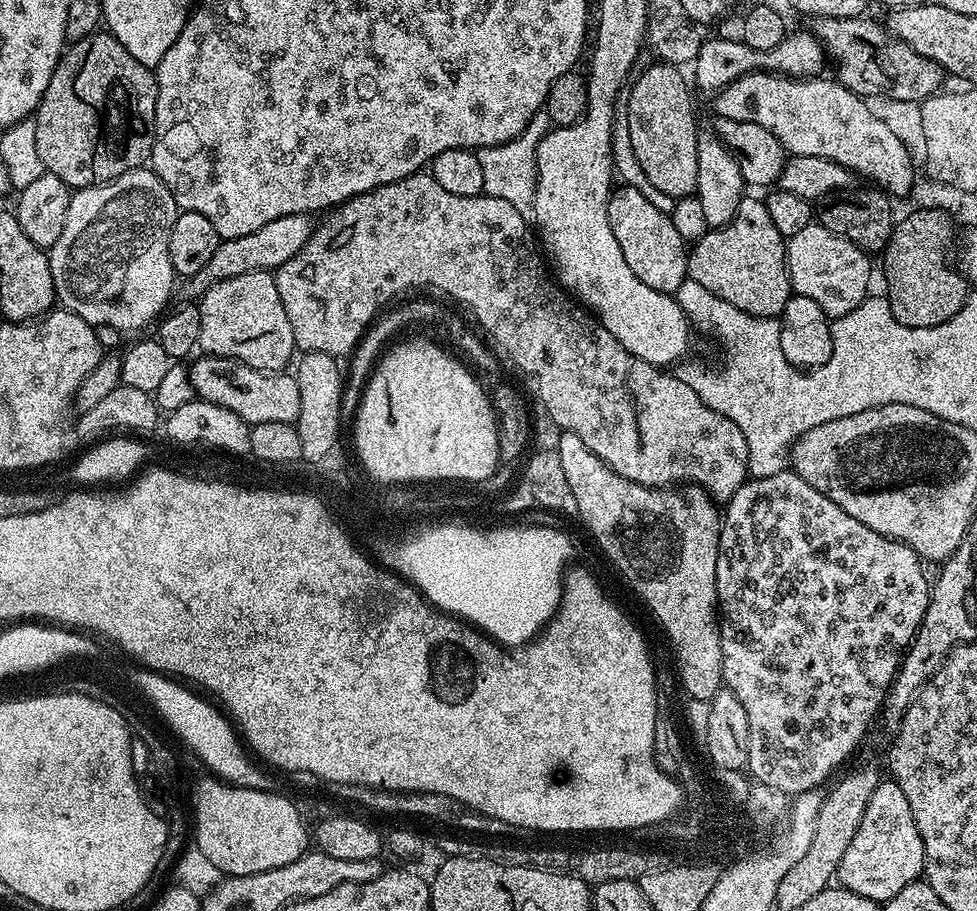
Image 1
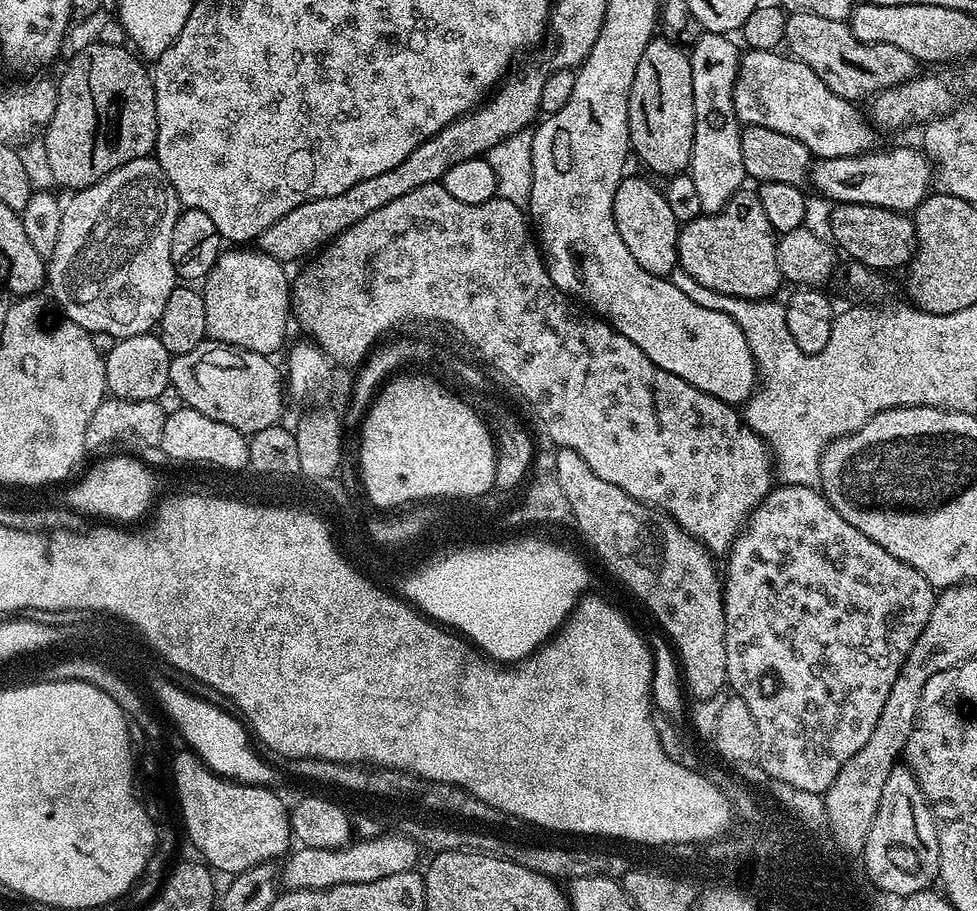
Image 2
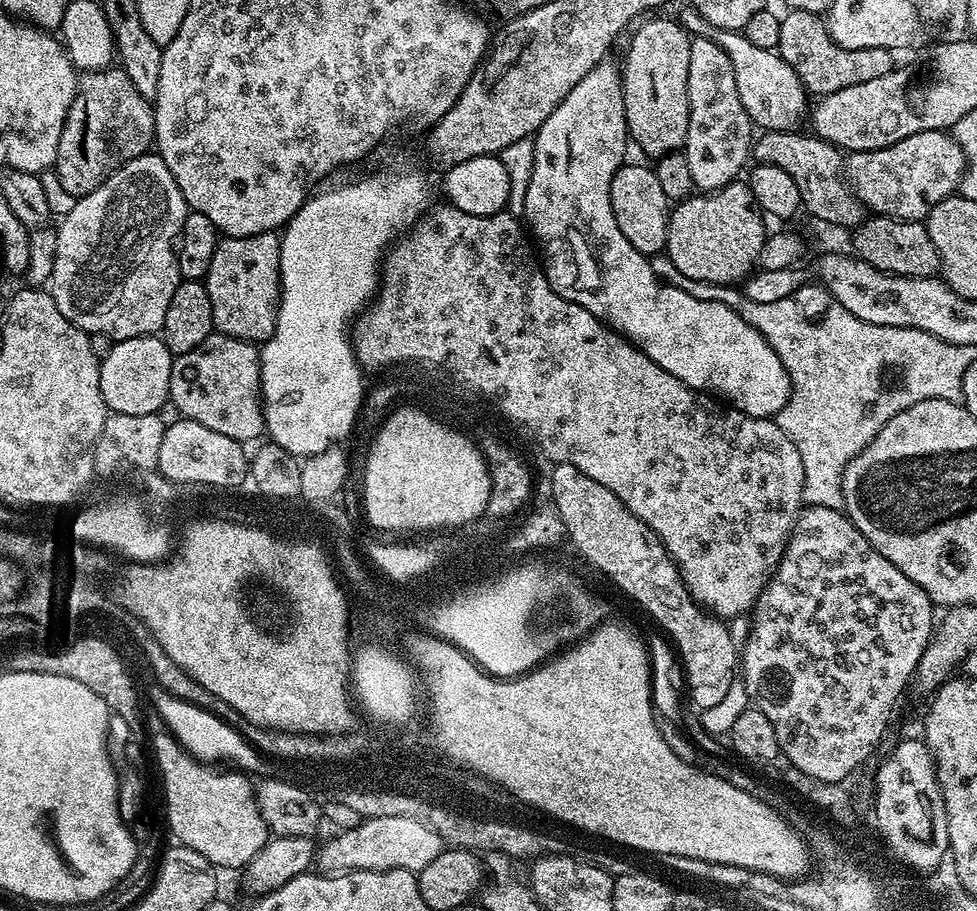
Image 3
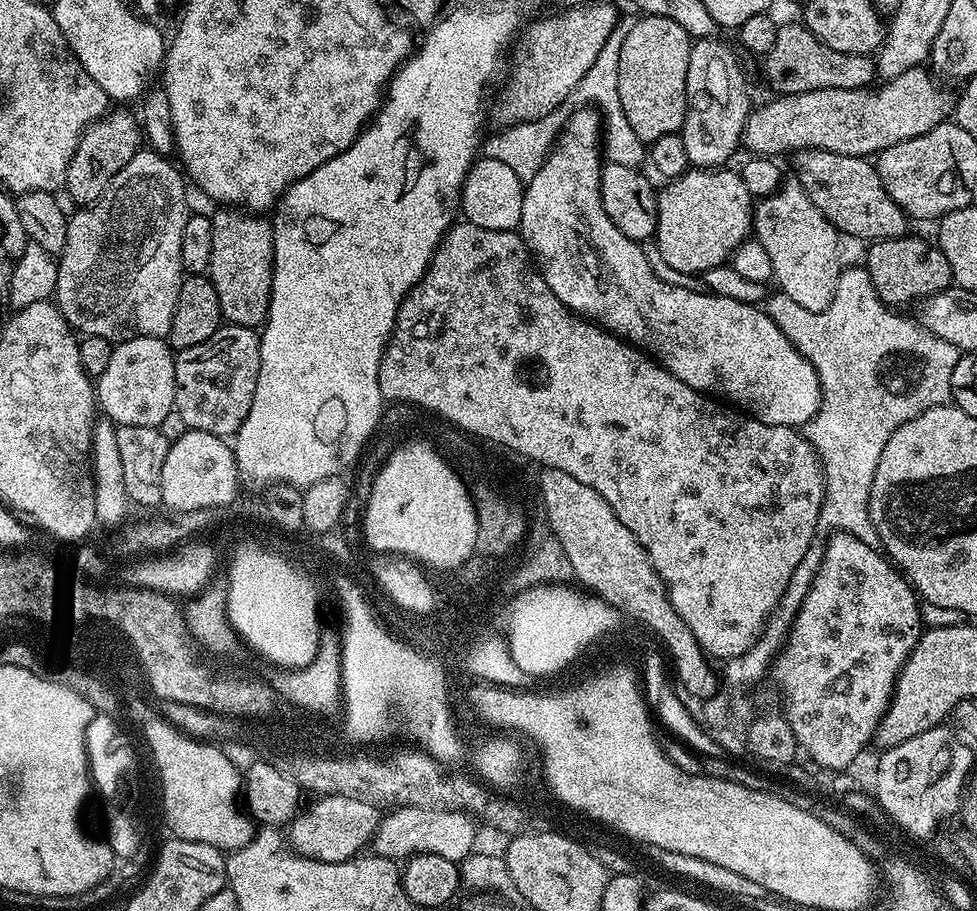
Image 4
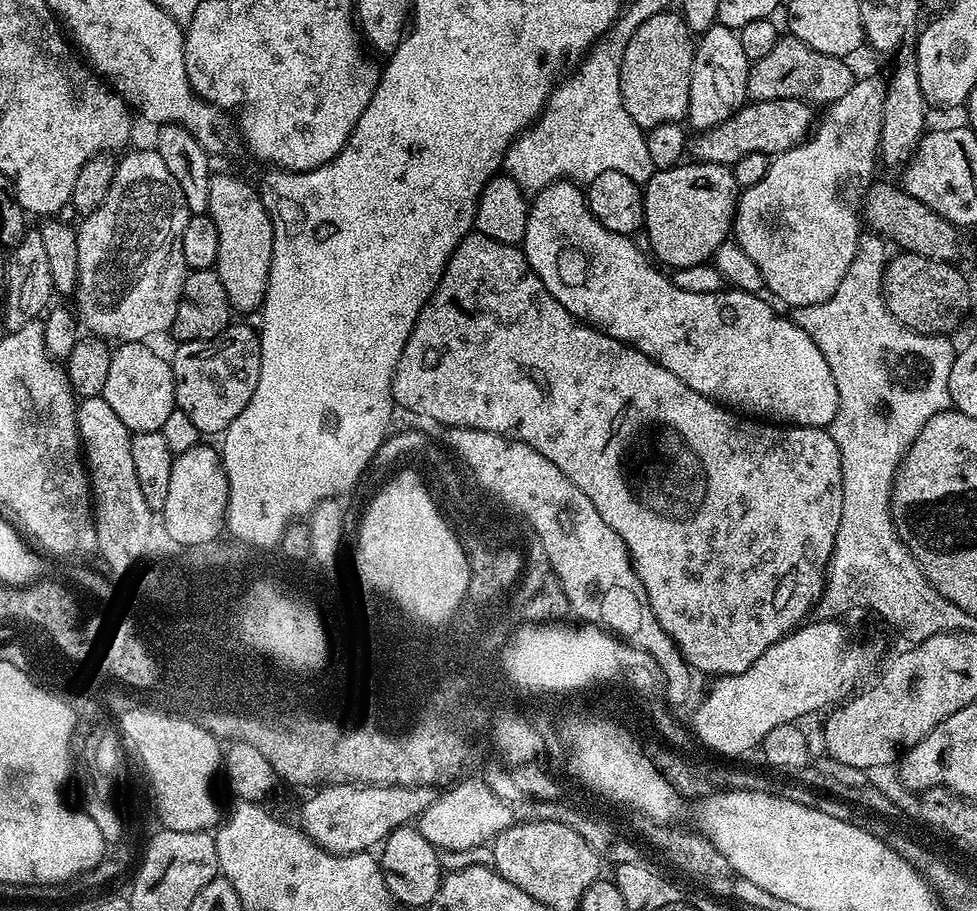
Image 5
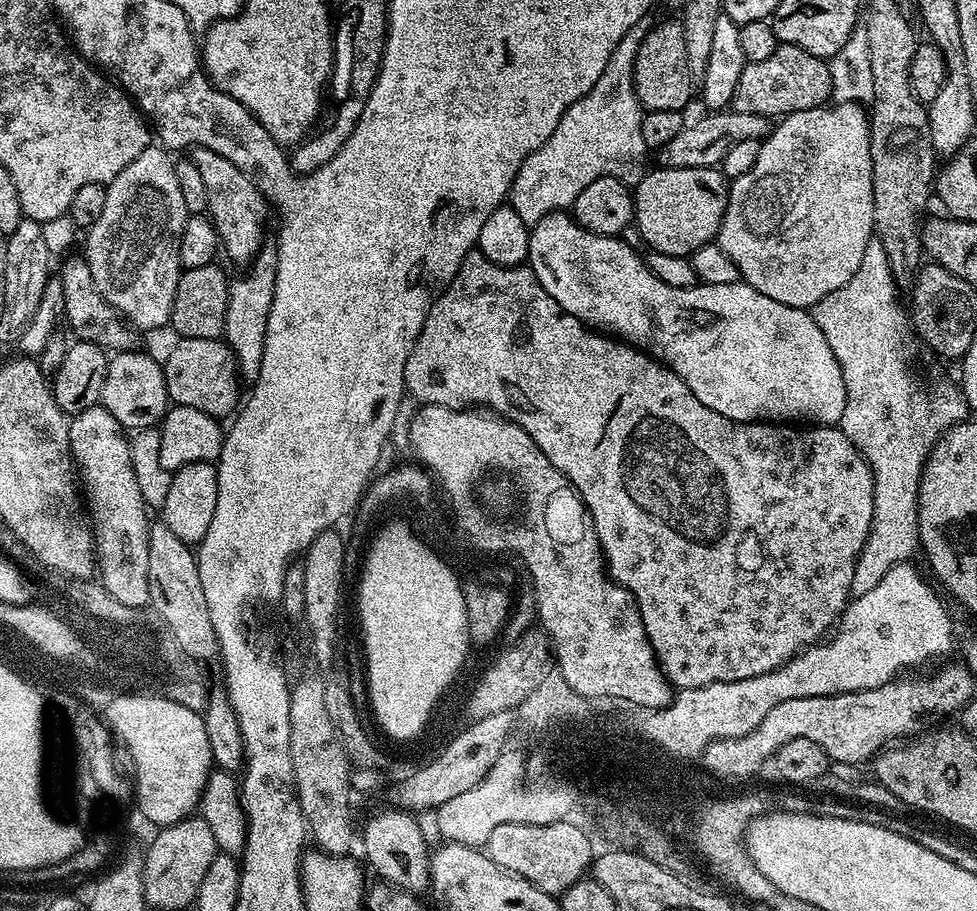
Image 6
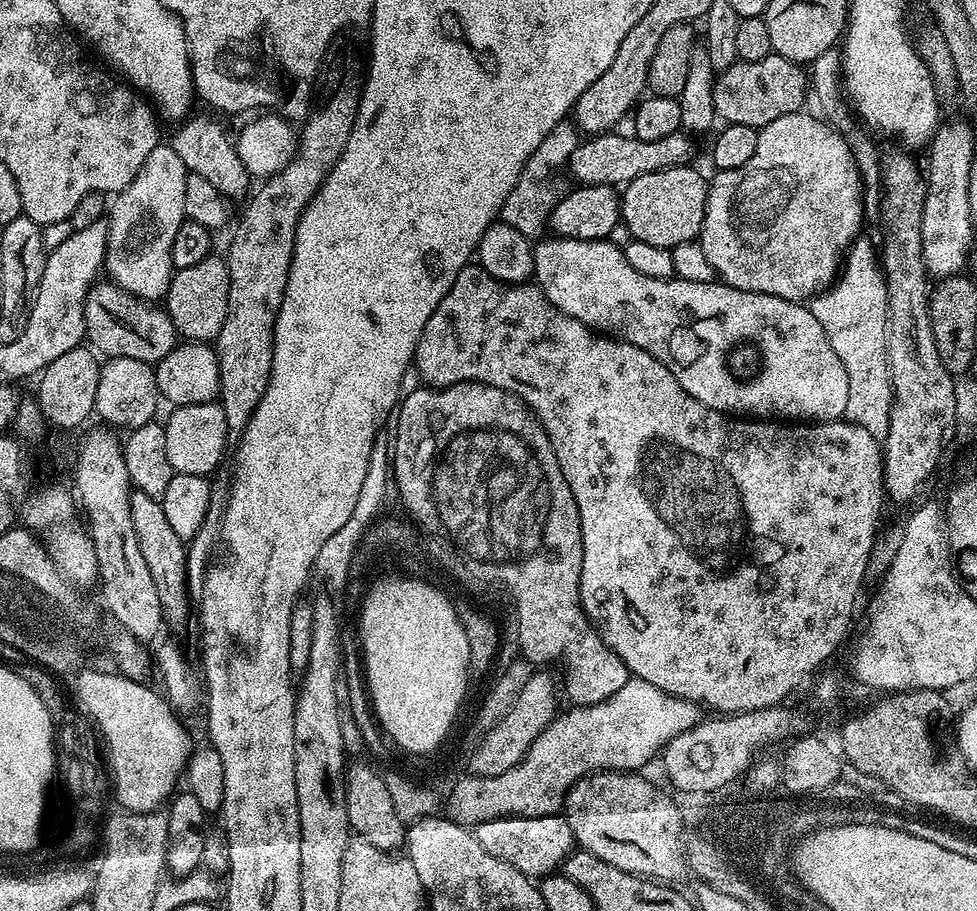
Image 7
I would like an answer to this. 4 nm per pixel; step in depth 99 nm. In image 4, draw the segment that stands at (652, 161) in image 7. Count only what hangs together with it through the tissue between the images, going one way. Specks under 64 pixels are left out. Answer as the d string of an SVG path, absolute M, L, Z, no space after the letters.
M927 67L910 68L892 80L883 81L879 86L881 88L873 87L871 90L810 90L789 96L777 95L772 98L776 100L762 105L761 108L753 107L749 111L748 121L744 123L743 147L748 147L749 153L769 158L780 158L783 152L791 153L801 148L821 148L834 154L868 158L873 154L885 152L898 142L906 142L910 138L926 134L953 115L954 96L943 88L945 85Z

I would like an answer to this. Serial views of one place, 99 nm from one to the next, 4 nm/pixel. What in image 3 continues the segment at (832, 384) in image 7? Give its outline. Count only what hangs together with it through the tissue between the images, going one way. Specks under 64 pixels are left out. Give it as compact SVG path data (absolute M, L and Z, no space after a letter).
M605 62L594 66L594 70L590 70L590 74L586 74L586 78L582 78L582 82L578 82L578 86L574 86L574 90L570 90L570 94L566 94L564 101L556 107L554 114L550 114L550 118L546 118L546 122L542 122L542 126L536 131L534 137L534 166L530 174L530 186L526 190L524 199L523 219L534 240L534 235L536 235L535 243L537 245L540 243L544 247L545 257L543 256L542 267L548 276L550 286L562 298L582 306L582 310L590 310L590 314L594 314L594 318L598 318L601 324L606 324L615 332L620 333L633 346L640 349L641 352L645 352L651 360L658 362L658 366L662 366L662 370L674 374L674 378L678 378L686 386L705 394L711 394L713 397L727 402L731 407L737 408L739 412L745 412L748 416L754 418L776 417L782 410L782 406L786 406L786 402L792 397L792 383L786 366L782 366L780 352L768 345L769 337L758 334L758 330L754 330L754 326L750 326L750 322L743 320L737 312L730 310L730 306L726 306L722 302L710 302L701 298L695 291L687 292L676 288L673 284L664 283L659 276L654 274L651 259L638 250L634 250L634 246L630 246L630 242L626 242L626 234L622 234L622 230L618 230L618 222L615 220L614 210L610 206L610 182L614 178L614 174L618 174L618 170L625 164L627 156L624 155L627 154L628 148L630 149L630 137L624 109L622 72L617 65L615 68L611 62Z

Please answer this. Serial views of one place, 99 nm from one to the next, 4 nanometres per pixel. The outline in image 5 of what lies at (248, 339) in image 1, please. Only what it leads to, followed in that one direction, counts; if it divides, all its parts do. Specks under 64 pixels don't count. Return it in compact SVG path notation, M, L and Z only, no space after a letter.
M217 171L210 178L210 202L207 216L218 229L218 258L215 271L222 278L222 287L226 290L226 298L237 313L252 312L261 307L268 289L272 251L274 250L274 230L270 222L270 214L266 214L266 206L262 206L262 198L255 187L252 188L240 176L231 176L228 172Z

